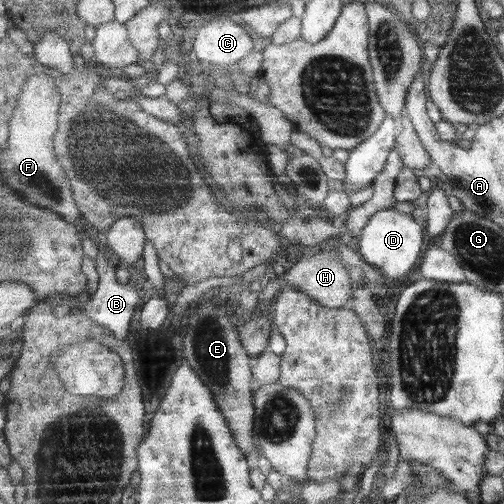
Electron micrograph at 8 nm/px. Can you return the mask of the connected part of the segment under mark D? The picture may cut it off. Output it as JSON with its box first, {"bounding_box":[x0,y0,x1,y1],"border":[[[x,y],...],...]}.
{"bounding_box":[353,209,425,280],"border":[[[381,209],[374,214],[362,230],[358,239],[353,243],[356,251],[368,264],[377,266],[388,280],[402,278],[413,270],[413,266],[422,257],[425,244],[423,224],[417,224],[409,214],[397,209]]]}

